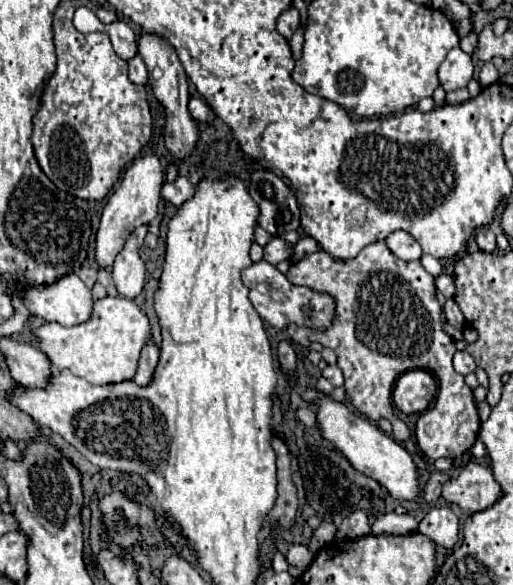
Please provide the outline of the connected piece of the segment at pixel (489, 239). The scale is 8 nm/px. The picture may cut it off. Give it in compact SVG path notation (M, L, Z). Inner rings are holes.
M489 228L479 230L479 234L477 234L477 244L479 244L479 248L481 248L483 252L495 252L495 250L497 250L497 240L495 240L493 230L489 230Z

